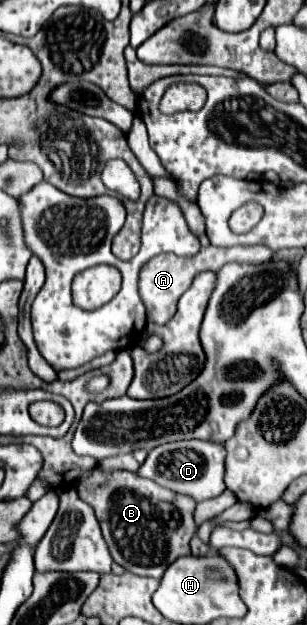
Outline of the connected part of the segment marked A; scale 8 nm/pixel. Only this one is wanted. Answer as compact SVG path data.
M207 246L201 248L199 254L191 258L175 256L175 254L161 254L149 260L141 269L139 275L138 292L145 308L147 308L147 322L153 324L165 324L173 318L177 310L177 300L181 294L191 286L191 280L195 274L203 270L219 270L227 262L249 262L249 264L261 264L269 262L273 256L273 250L267 246L233 246L233 248L217 248L217 246Z

